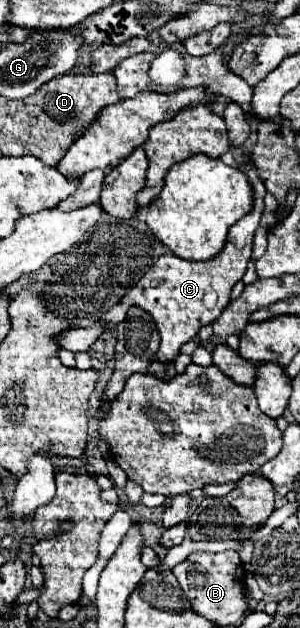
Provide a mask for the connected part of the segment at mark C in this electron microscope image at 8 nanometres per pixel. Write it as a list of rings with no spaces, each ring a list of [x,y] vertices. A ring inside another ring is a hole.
[[[251,164],[251,170],[247,170],[245,174],[249,176],[251,186],[255,190],[255,206],[247,216],[243,216],[239,222],[235,222],[231,226],[223,252],[219,252],[215,258],[211,258],[207,262],[189,262],[189,260],[177,258],[171,252],[163,254],[153,264],[153,268],[139,280],[139,284],[133,286],[125,294],[125,298],[119,304],[115,304],[101,318],[103,324],[119,324],[131,306],[143,308],[155,320],[155,326],[157,326],[157,332],[161,338],[157,360],[167,364],[167,362],[175,362],[181,346],[187,344],[189,340],[193,340],[201,326],[213,324],[221,316],[221,312],[227,308],[233,286],[243,278],[247,262],[251,258],[253,232],[259,228],[259,220],[263,214],[263,196],[267,192],[265,186],[261,186],[261,180],[259,180],[253,164]]]

